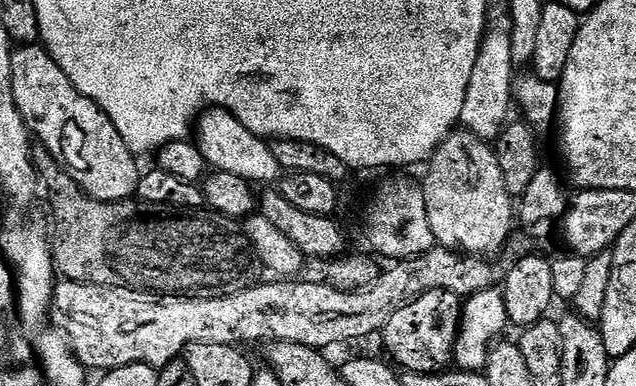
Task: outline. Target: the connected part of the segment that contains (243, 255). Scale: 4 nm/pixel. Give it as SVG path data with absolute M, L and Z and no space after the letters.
M35 143L30 149L30 156L34 159L34 168L38 172L45 199L46 196L50 199L50 212L54 215L52 232L56 239L52 247L59 277L81 284L99 284L105 288L136 288L139 292L196 298L231 296L259 283L260 265L239 221L221 216L213 210L179 210L159 204L145 204L137 198L97 200L86 195L86 191L44 145Z

